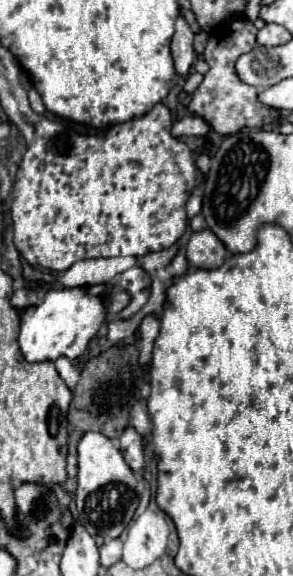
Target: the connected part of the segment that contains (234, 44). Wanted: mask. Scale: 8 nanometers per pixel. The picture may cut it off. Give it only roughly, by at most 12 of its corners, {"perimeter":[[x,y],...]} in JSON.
{"perimeter":[[232,21],[212,33],[210,71],[190,111],[220,135],[262,127],[266,107],[234,71],[258,29]]}

